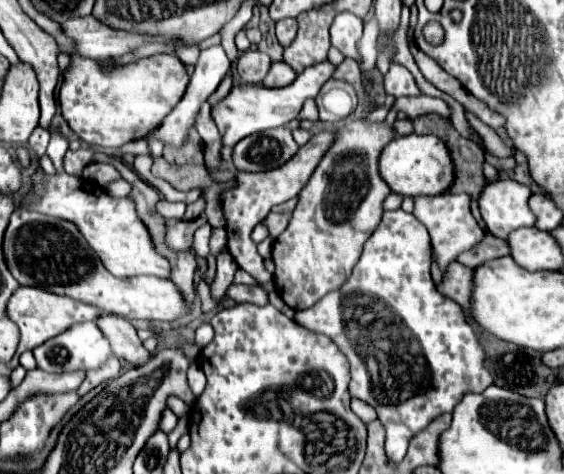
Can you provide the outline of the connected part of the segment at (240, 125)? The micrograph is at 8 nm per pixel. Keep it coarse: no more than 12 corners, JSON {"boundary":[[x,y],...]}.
{"boundary":[[324,61],[288,87],[234,85],[212,107],[222,147],[294,121],[332,77]]}

